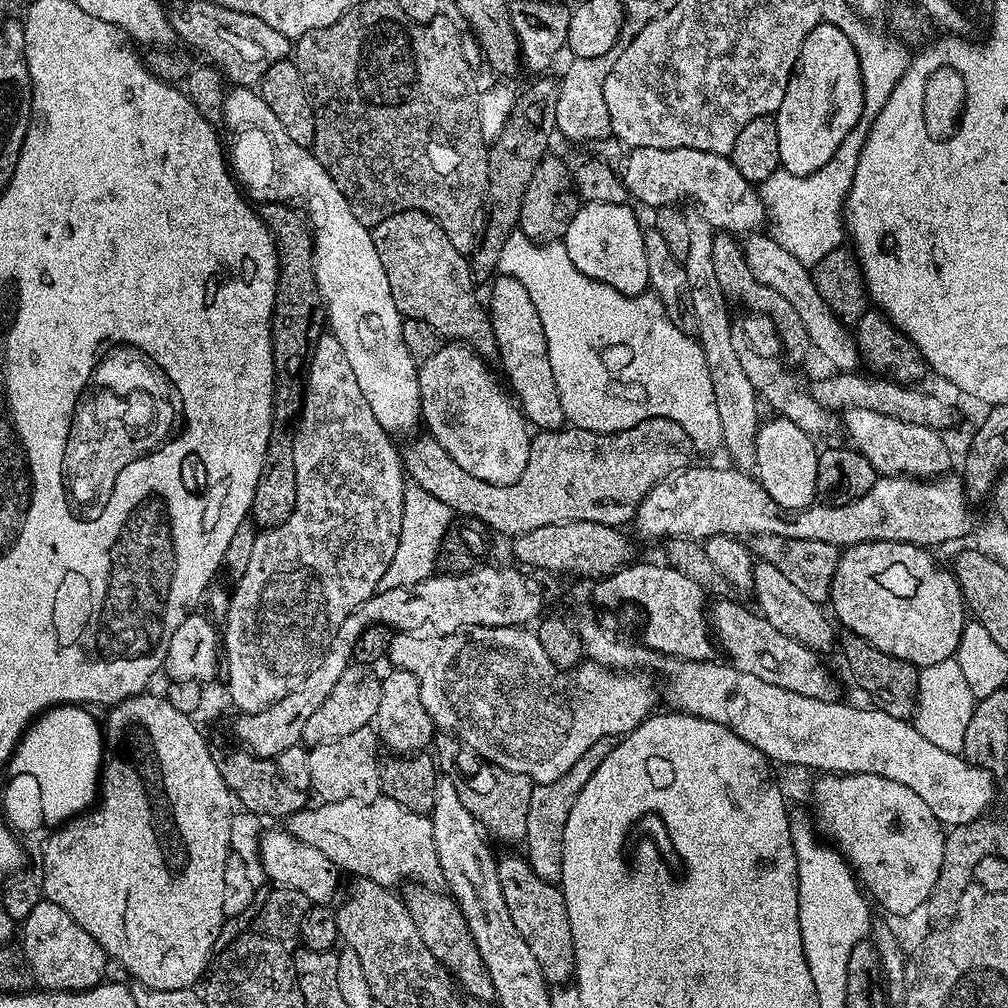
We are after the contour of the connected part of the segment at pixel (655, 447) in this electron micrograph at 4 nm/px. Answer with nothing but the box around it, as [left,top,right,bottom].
[402,418,694,538]

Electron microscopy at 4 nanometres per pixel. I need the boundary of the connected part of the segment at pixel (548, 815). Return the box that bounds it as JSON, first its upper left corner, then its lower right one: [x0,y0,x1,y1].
[523,736,616,885]

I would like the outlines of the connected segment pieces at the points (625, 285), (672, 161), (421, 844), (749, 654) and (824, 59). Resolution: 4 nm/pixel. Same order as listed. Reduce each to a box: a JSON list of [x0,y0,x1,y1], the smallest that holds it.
[[563,204,649,296],[594,138,767,234],[286,800,442,889],[710,598,837,699],[774,22,864,176]]

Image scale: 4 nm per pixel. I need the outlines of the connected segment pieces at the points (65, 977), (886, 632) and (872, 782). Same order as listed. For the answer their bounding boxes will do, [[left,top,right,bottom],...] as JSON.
[[22,899,106,992],[830,542,966,668],[811,772,945,916]]

